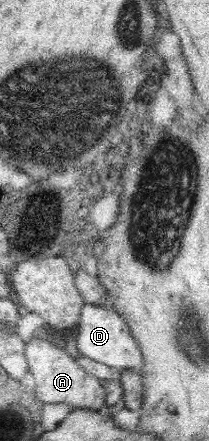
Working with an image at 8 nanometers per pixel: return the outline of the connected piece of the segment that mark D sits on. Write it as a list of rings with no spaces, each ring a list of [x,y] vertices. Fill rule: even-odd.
[[[83,304],[76,325],[78,325],[78,333],[75,346],[78,354],[100,364],[105,364],[112,369],[112,372],[136,371],[136,373],[140,373],[143,363],[141,352],[136,341],[130,336],[122,317],[114,313],[110,307]]]

